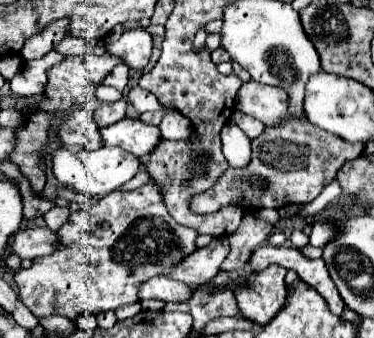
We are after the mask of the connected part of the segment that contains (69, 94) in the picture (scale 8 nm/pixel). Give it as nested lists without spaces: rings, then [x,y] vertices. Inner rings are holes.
[[[83,54],[83,56],[67,56],[61,64],[53,66],[49,70],[49,82],[45,88],[45,98],[39,102],[39,110],[43,112],[57,112],[57,110],[69,110],[75,106],[83,106],[87,102],[95,100],[95,88],[105,80],[105,76],[119,64],[115,56],[103,54],[103,56],[93,56],[93,54]]]

